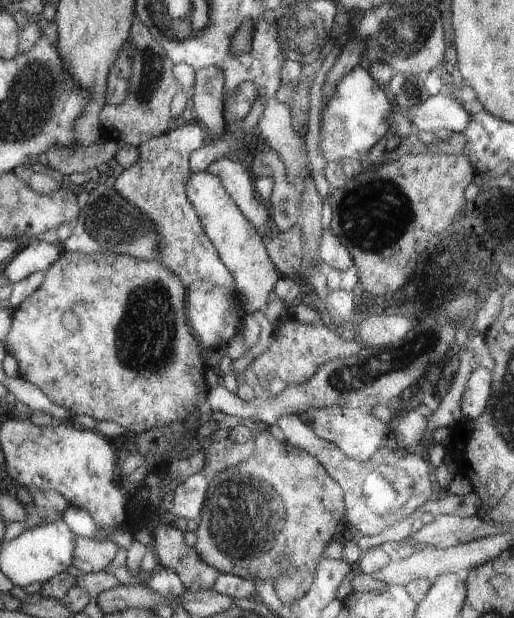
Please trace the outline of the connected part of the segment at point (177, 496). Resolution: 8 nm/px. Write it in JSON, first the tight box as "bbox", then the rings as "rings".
{"bbox":[170,473,211,522],"rings":[[[196,473],[185,481],[180,481],[171,495],[170,510],[174,516],[198,522],[204,503],[207,501],[210,483],[211,479],[204,473]]]}

